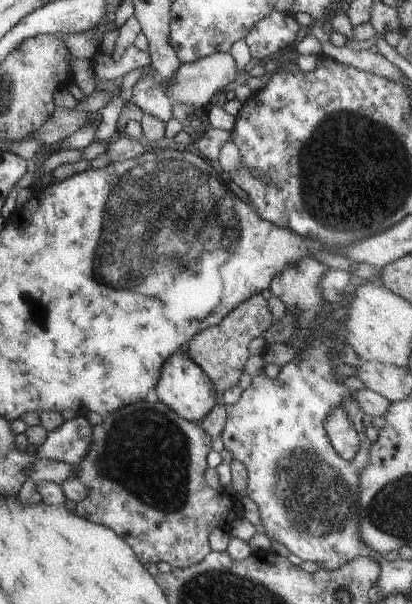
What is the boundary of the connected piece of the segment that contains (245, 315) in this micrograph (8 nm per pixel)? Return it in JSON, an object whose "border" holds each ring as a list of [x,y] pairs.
{"border":[[[257,293],[233,307],[219,324],[205,328],[188,340],[189,347],[186,354],[210,380],[216,391],[216,404],[221,404],[219,400],[222,398],[222,394],[237,384],[243,364],[249,358],[248,342],[256,336],[261,336],[273,321],[274,319],[267,309],[267,301],[261,293]]]}

